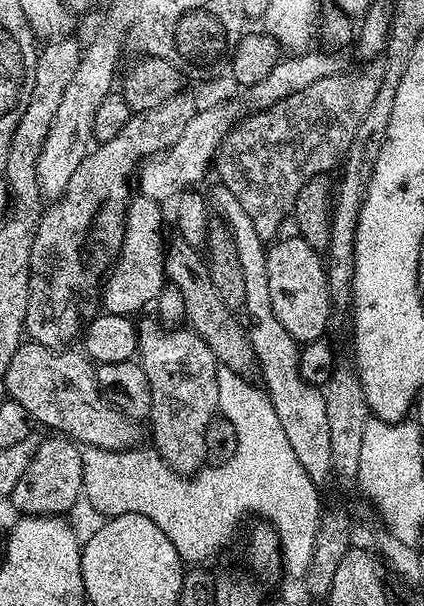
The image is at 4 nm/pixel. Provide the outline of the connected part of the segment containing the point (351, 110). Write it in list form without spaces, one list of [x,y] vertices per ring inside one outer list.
[[[370,60],[363,66],[366,66],[363,70],[351,69],[344,74],[328,76],[328,80],[316,80],[316,84],[300,88],[300,92],[292,92],[264,110],[247,113],[235,122],[230,135],[222,142],[216,159],[216,174],[218,170],[222,177],[219,178],[221,185],[226,186],[228,192],[236,196],[236,200],[240,200],[244,212],[248,212],[262,239],[273,239],[281,221],[293,215],[296,196],[300,196],[300,188],[304,188],[308,180],[321,174],[329,175],[330,170],[337,171],[341,167],[348,152],[348,144],[352,144],[356,124],[364,120],[364,112],[368,112],[372,100],[376,100],[376,92],[380,92],[383,63]]]

